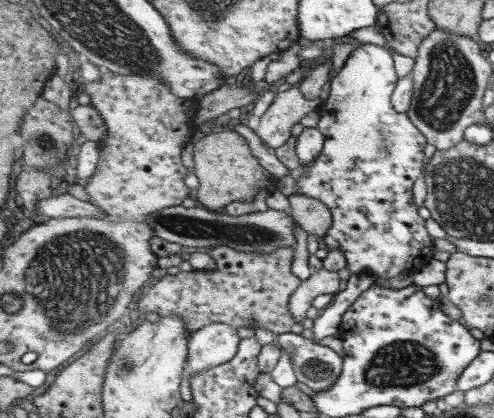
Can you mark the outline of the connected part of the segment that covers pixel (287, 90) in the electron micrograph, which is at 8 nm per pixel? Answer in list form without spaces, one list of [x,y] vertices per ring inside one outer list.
[[[298,86],[284,87],[276,93],[254,131],[268,147],[278,149],[292,137],[292,127],[300,123],[308,113],[318,112],[323,103],[320,98],[306,99]]]

